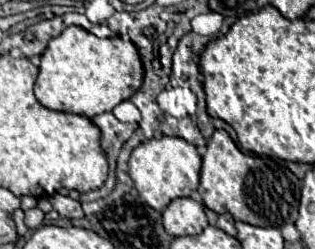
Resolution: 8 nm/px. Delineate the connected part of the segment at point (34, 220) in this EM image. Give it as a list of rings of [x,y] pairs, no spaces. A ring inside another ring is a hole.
[[[38,208],[28,210],[26,216],[24,216],[24,222],[26,222],[26,226],[28,226],[30,230],[36,230],[36,228],[42,224],[42,220],[44,220],[44,212],[40,212]]]

